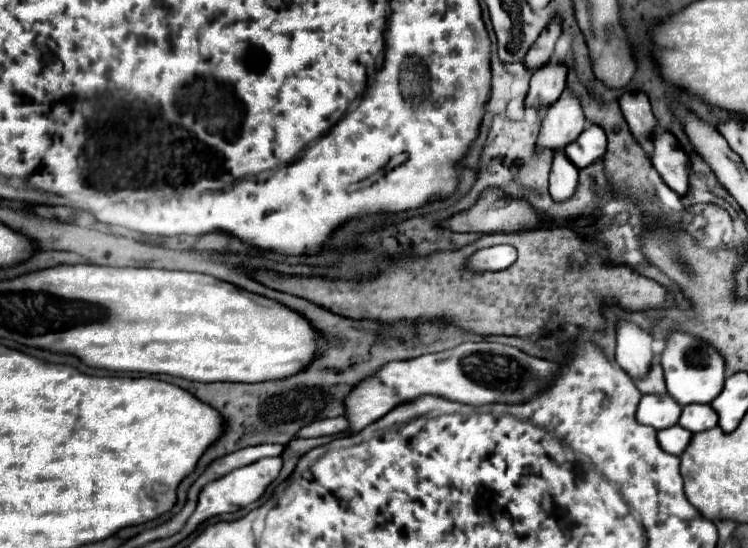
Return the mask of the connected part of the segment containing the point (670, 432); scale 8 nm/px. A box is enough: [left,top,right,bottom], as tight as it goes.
[657,425,691,455]

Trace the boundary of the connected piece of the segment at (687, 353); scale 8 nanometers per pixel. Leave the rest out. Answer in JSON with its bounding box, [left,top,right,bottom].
[661,331,725,405]

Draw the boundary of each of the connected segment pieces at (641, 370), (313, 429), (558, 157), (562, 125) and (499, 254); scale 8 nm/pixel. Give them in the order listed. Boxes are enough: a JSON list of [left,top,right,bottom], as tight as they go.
[[615,321,653,379],[297,417,347,437],[549,151,579,203],[537,91,587,151],[469,245,517,271]]

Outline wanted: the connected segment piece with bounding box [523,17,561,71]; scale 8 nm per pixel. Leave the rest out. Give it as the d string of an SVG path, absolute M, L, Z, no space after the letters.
M553 17L549 21L545 33L541 33L541 37L535 41L535 45L529 49L529 53L527 53L525 61L523 61L527 71L535 71L535 69L545 67L549 63L559 33L561 33L561 21L559 21L559 17Z

